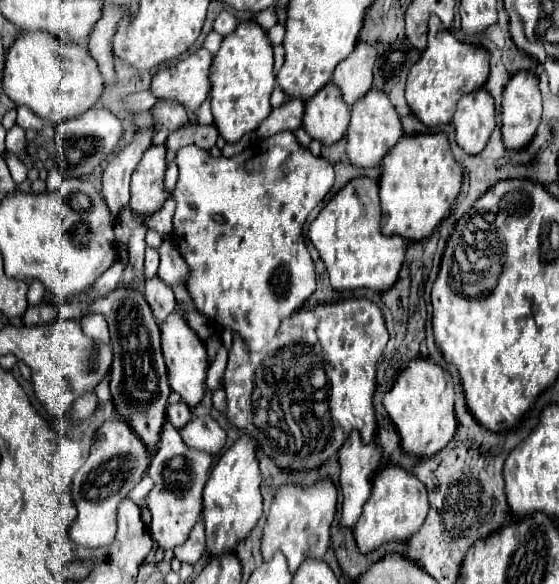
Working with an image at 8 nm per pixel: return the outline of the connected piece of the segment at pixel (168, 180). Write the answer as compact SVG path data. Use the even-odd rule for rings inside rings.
M174 161L167 165L164 178L164 185L169 193L172 193L177 182L178 168Z

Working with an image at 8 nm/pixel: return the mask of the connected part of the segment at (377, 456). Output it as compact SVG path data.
M351 432L349 438L345 440L345 444L339 450L339 464L341 464L341 476L339 476L339 484L341 484L341 492L343 492L343 512L341 512L341 524L347 528L353 528L355 522L359 520L365 502L369 500L371 494L371 476L377 470L377 466L383 462L381 460L381 446L377 442L371 444L363 444L359 438L359 432Z

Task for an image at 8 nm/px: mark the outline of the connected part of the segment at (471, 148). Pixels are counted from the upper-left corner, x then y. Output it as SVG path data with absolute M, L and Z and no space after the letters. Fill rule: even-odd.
M485 88L461 96L457 102L453 126L457 132L457 144L465 152L481 152L495 128L493 96Z

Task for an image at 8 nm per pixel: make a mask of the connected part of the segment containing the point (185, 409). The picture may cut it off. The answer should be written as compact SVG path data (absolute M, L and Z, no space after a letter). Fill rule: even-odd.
M177 402L177 404L169 404L167 406L167 416L171 420L171 424L175 424L175 428L183 428L189 420L191 420L191 412L189 406L185 402Z

